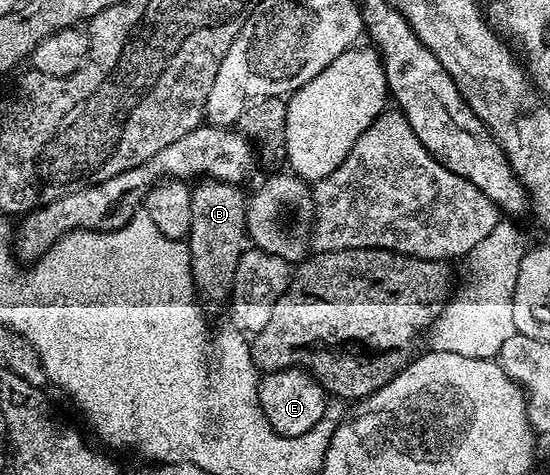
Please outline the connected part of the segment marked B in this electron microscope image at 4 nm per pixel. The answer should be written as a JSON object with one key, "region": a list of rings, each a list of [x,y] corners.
{"region":[[[204,179],[197,185],[200,186],[191,190],[190,231],[186,238],[188,265],[192,268],[192,284],[195,292],[205,302],[227,302],[232,292],[238,259],[246,248],[246,193],[240,190],[239,184],[231,181]]]}

